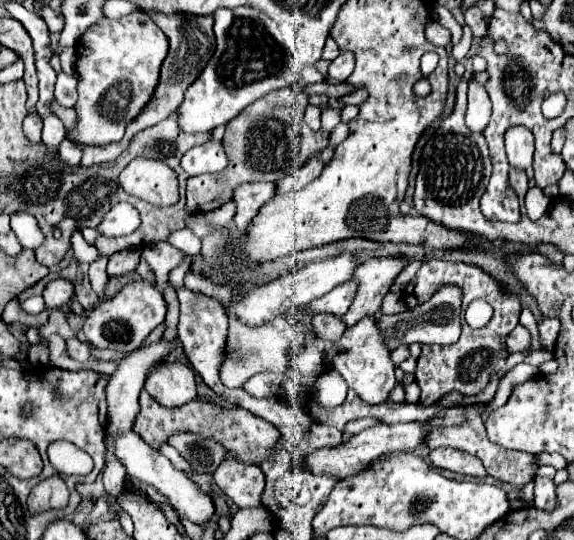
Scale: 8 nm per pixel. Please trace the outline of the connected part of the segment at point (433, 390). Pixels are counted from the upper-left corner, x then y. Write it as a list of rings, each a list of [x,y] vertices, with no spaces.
[[[440,259],[426,261],[410,281],[408,301],[406,301],[408,309],[418,305],[418,299],[430,299],[432,293],[442,283],[460,285],[464,289],[464,303],[470,303],[472,299],[478,299],[478,297],[488,301],[494,309],[494,315],[490,323],[482,329],[472,329],[468,323],[462,321],[462,335],[452,345],[422,345],[422,353],[418,357],[418,367],[416,367],[416,383],[422,391],[420,395],[422,405],[432,405],[448,391],[460,391],[466,397],[484,391],[490,379],[500,369],[506,367],[506,359],[510,353],[508,353],[508,347],[504,347],[504,337],[508,337],[508,333],[518,325],[518,317],[522,311],[520,299],[514,293],[506,291],[506,287],[484,269],[476,265],[452,263],[452,261],[440,261]]]

